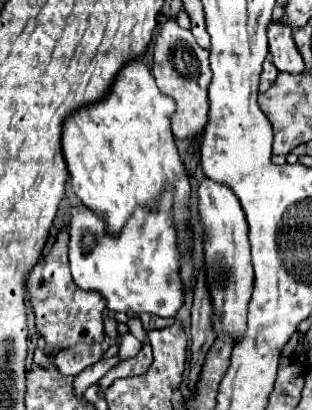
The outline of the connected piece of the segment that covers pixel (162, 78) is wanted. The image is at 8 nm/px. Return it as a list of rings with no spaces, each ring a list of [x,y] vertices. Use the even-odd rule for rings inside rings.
[[[168,20],[154,44],[154,68],[152,74],[162,94],[174,98],[178,110],[172,116],[172,134],[178,140],[194,142],[208,124],[208,86],[210,86],[210,62],[208,50],[200,48],[190,30],[182,30],[174,20]]]

